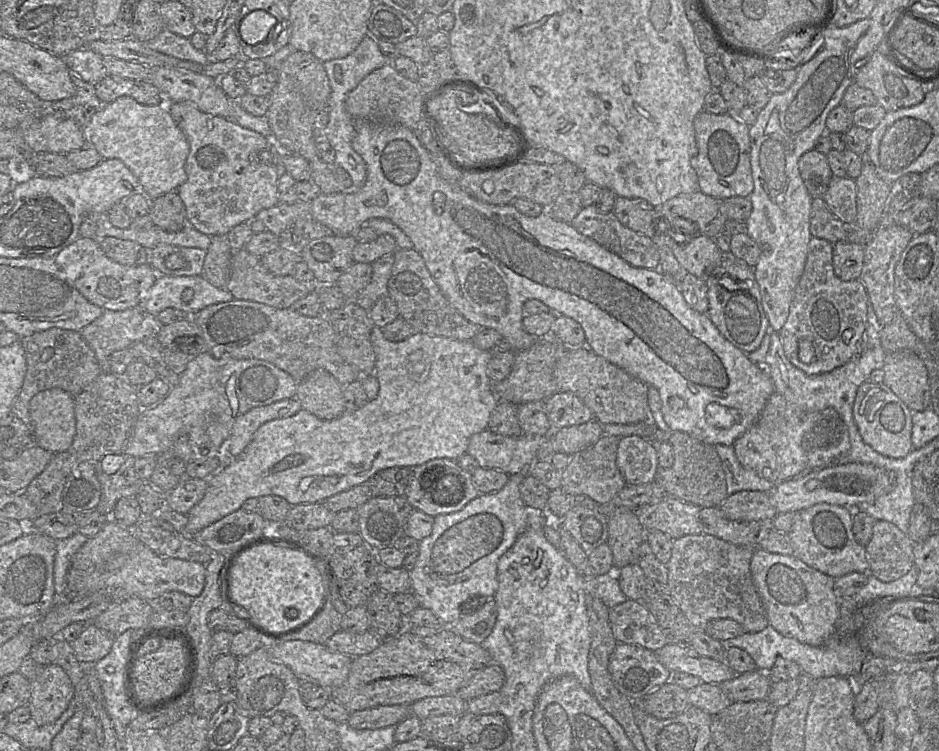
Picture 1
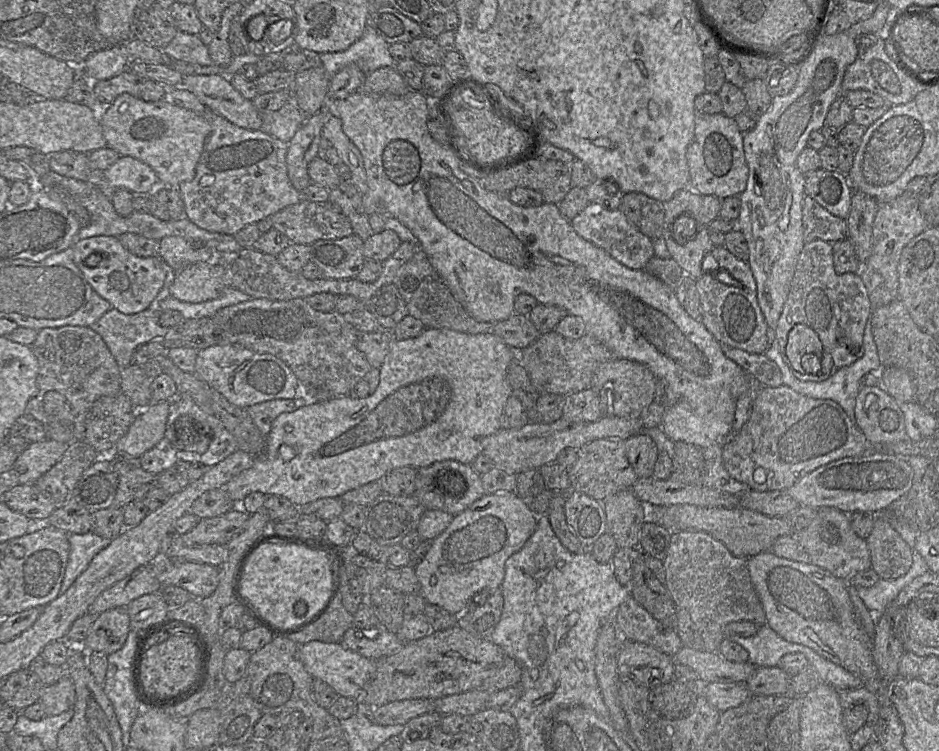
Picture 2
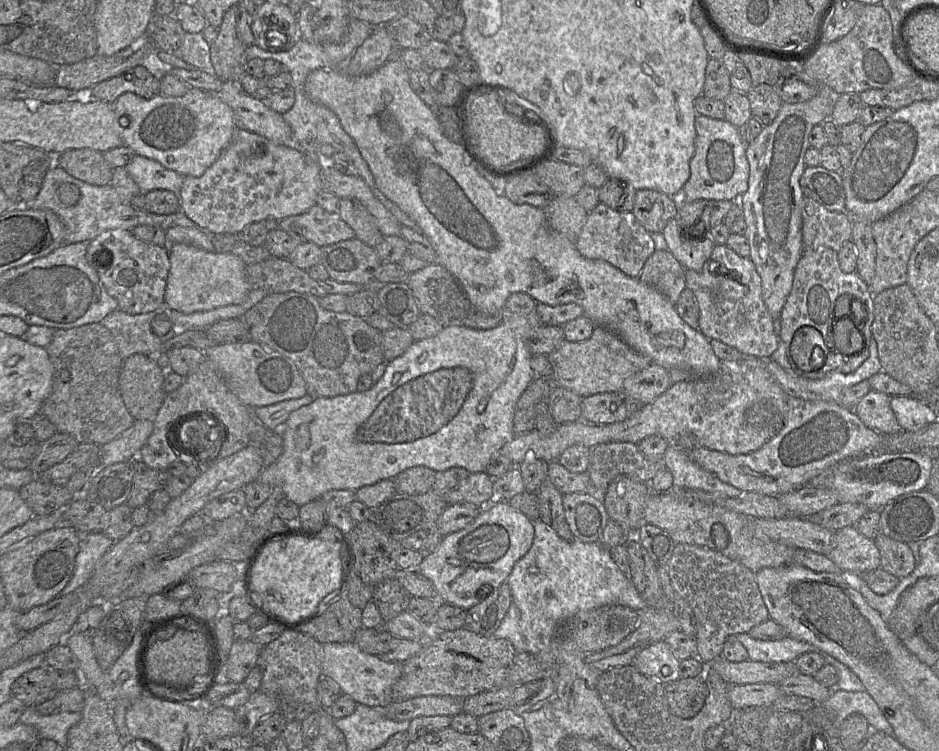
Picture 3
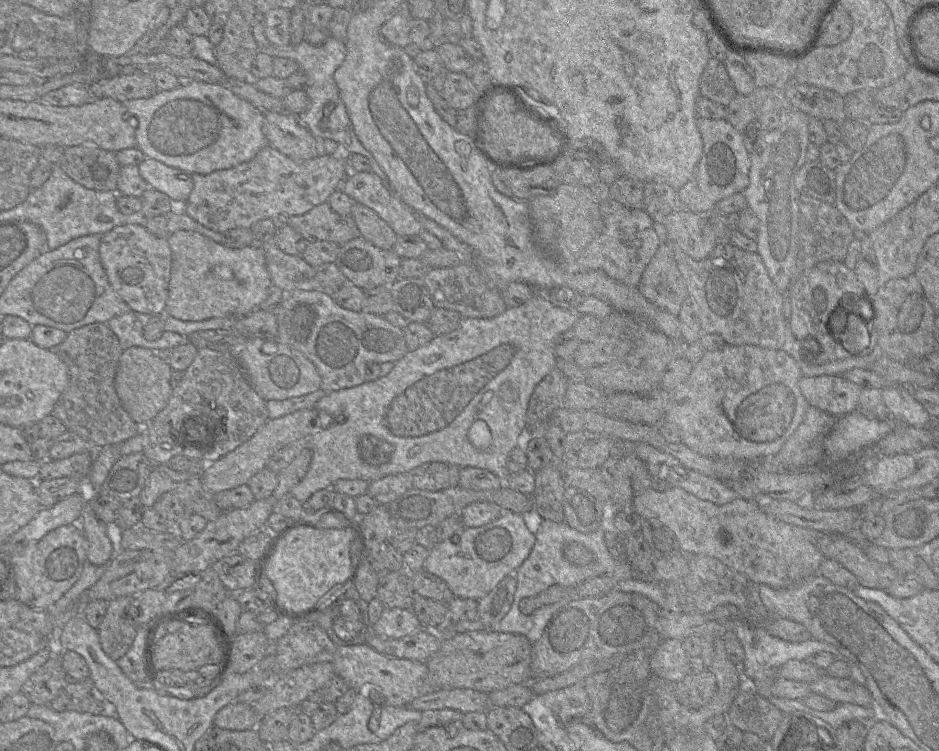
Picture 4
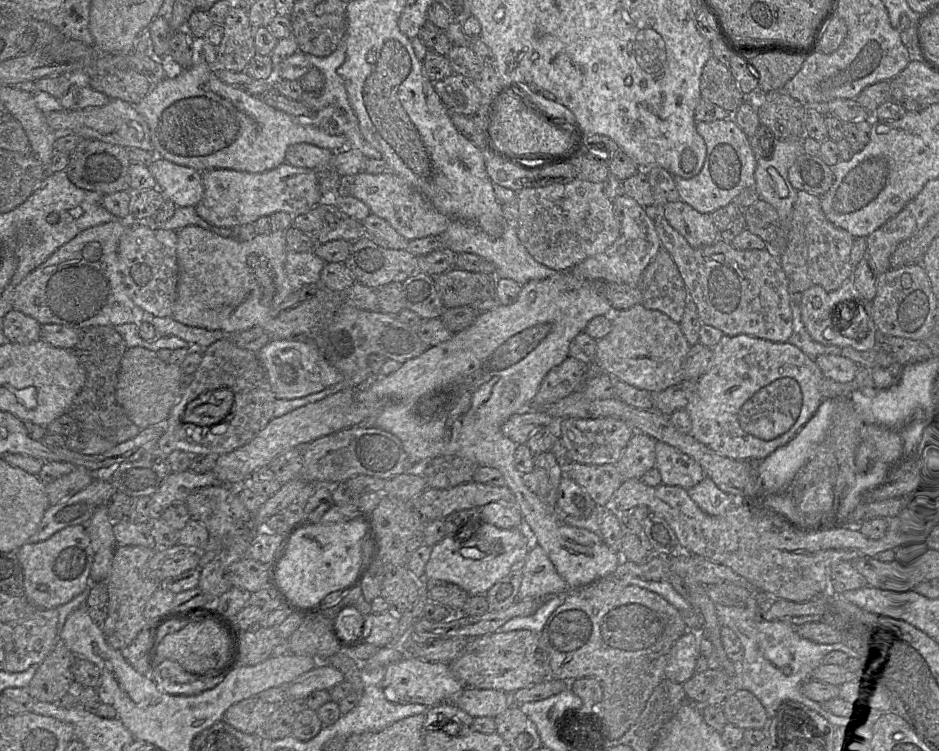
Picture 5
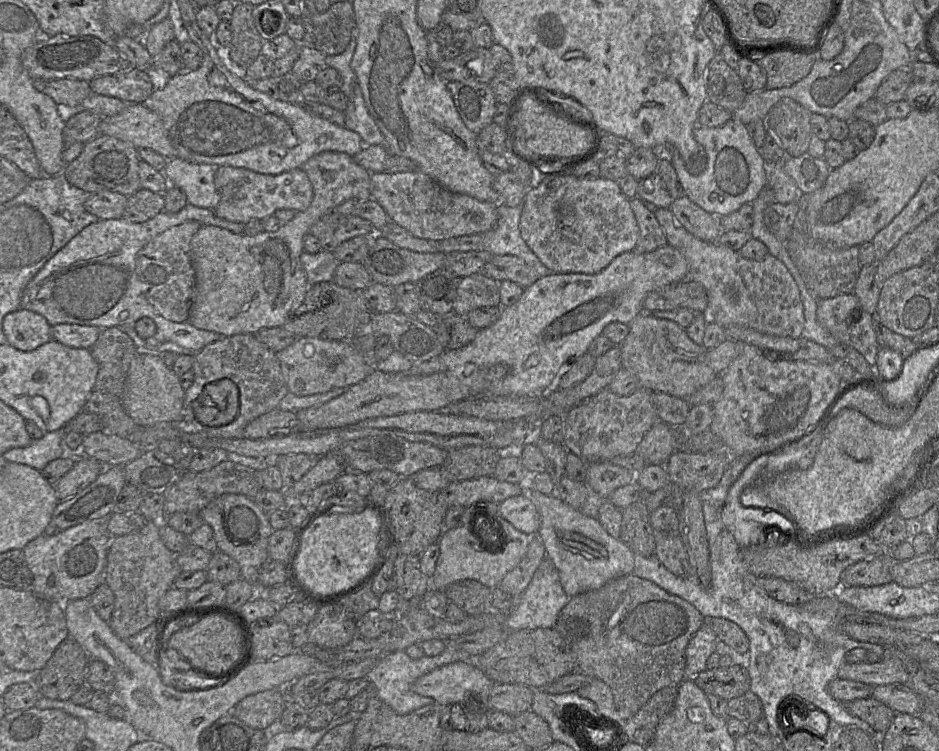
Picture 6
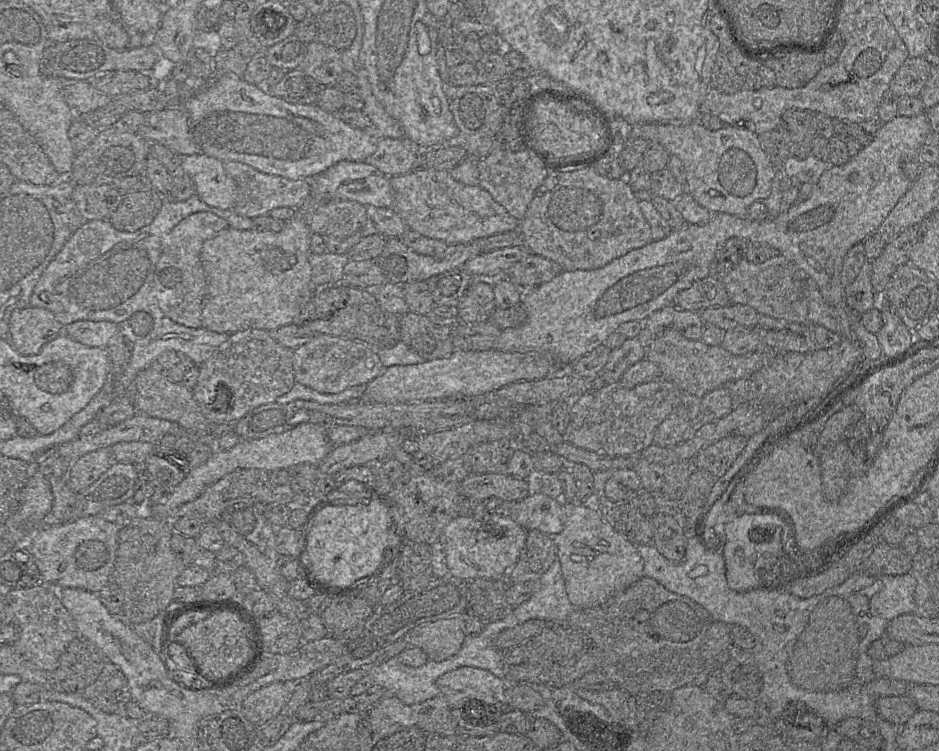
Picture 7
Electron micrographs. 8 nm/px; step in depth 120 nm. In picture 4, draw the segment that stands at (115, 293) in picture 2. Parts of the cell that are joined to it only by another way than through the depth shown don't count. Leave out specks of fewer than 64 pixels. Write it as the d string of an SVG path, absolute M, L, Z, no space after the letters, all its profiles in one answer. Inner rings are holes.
M138 224L117 226L101 237L99 254L114 291L136 314L165 314L172 265L167 237L151 234Z

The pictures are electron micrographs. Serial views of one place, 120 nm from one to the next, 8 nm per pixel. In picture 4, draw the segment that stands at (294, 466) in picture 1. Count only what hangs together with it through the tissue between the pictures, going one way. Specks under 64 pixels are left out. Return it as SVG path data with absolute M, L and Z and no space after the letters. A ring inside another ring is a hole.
M535 291L534 295L527 302L518 307L508 307L502 314L496 317L489 319L463 318L456 330L448 334L435 336L427 344L413 351L408 351L403 358L395 362L393 369L386 376L379 377L374 381L365 381L352 388L328 392L314 406L320 414L325 414L325 419L317 417L314 422L316 422L317 427L324 428L333 421L333 418L342 420L336 421L329 427L318 430L310 435L308 446L311 447L313 452L310 467L304 478L291 489L290 495L300 502L305 502L316 491L332 488L338 480L361 479L371 482L392 474L409 473L413 469L430 462L448 463L459 468L475 467L485 469L496 475L504 486L511 476L507 468L508 455L514 448L524 443L524 437L526 436L526 414L530 397L538 383L556 368L555 341L562 333L571 330L580 316L572 309L554 304L545 292ZM366 434L381 437L393 446L393 454L387 463L373 466L361 458L358 443L360 438Z

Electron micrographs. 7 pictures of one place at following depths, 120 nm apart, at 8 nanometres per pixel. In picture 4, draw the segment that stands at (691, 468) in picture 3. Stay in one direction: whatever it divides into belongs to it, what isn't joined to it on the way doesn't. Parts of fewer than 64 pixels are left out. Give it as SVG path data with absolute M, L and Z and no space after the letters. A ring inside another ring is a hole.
M688 470L687 475L675 486L719 506L740 498L726 482L694 470Z

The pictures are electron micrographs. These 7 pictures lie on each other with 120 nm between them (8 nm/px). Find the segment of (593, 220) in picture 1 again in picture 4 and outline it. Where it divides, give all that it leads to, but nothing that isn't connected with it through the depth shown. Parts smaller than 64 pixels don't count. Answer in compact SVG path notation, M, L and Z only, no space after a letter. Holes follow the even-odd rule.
M608 199L600 203L603 229L574 263L562 263L567 272L602 271L615 281L638 287L641 277L657 252L661 242L654 229L654 221L644 209L627 208Z

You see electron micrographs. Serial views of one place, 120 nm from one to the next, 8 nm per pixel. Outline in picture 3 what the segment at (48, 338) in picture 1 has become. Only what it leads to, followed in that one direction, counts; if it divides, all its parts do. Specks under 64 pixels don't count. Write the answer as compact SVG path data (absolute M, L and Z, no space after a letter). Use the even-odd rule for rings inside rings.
M100 322L85 324L66 330L55 330L51 342L45 347L53 365L52 390L41 405L39 414L55 426L57 432L73 436L80 443L95 443L101 446L110 442L134 423L122 400L118 377L122 359L117 344Z

